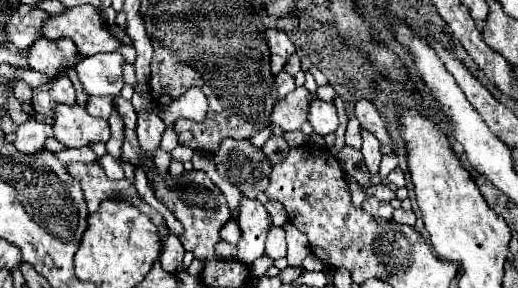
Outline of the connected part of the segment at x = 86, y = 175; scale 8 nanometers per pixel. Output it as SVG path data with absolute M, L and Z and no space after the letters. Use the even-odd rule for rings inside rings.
M94 161L94 163L70 163L68 171L70 171L72 177L80 179L90 213L94 213L98 209L102 199L124 199L124 201L132 203L134 207L138 207L144 215L148 215L152 219L152 223L160 229L160 237L164 237L168 233L164 217L138 197L134 185L128 183L128 179L110 181L104 175L104 171L102 171L98 161Z

